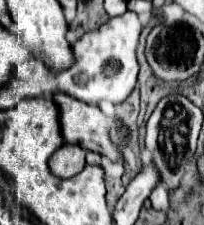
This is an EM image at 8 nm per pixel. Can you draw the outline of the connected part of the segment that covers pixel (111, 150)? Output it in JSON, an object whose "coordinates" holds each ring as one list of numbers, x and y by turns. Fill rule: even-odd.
{"coordinates":[[54,93,50,99,58,107,58,119,60,119,60,131,66,143,82,145,82,149,96,151,102,157,116,161,120,155,116,145,108,139,108,129,118,127,122,137,126,139,126,129,122,123,106,117,98,107,82,103,78,99,72,99,64,93]]}

